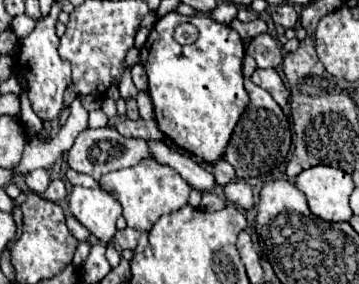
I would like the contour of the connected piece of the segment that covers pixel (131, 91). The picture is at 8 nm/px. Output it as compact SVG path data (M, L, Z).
M126 69L122 75L122 78L119 82L119 92L120 97L124 100L129 98L136 98L138 90L134 87L131 72L129 69Z

